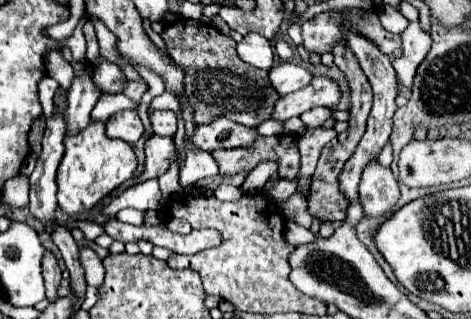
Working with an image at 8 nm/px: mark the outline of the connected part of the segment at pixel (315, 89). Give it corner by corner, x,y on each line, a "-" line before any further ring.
317,75
317,77
313,77
313,83
309,83
305,89
281,97
273,111
273,119
287,121
291,117
299,117
301,113
305,113
313,107
319,107
319,105
333,107
339,101
341,101
339,83
325,75

